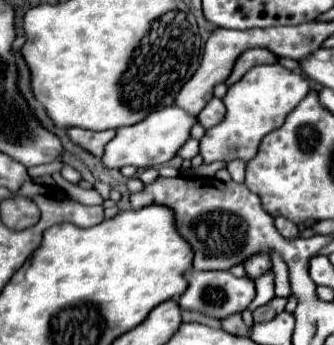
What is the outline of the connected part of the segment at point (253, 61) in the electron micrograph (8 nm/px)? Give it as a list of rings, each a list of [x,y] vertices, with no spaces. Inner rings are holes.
[[[249,49],[247,53],[243,53],[239,59],[237,59],[237,63],[235,63],[235,67],[233,67],[233,73],[229,75],[229,79],[225,81],[227,85],[233,85],[233,83],[237,83],[249,69],[253,69],[253,67],[257,67],[257,65],[267,65],[267,63],[271,63],[273,61],[273,55],[267,51],[267,49]]]

